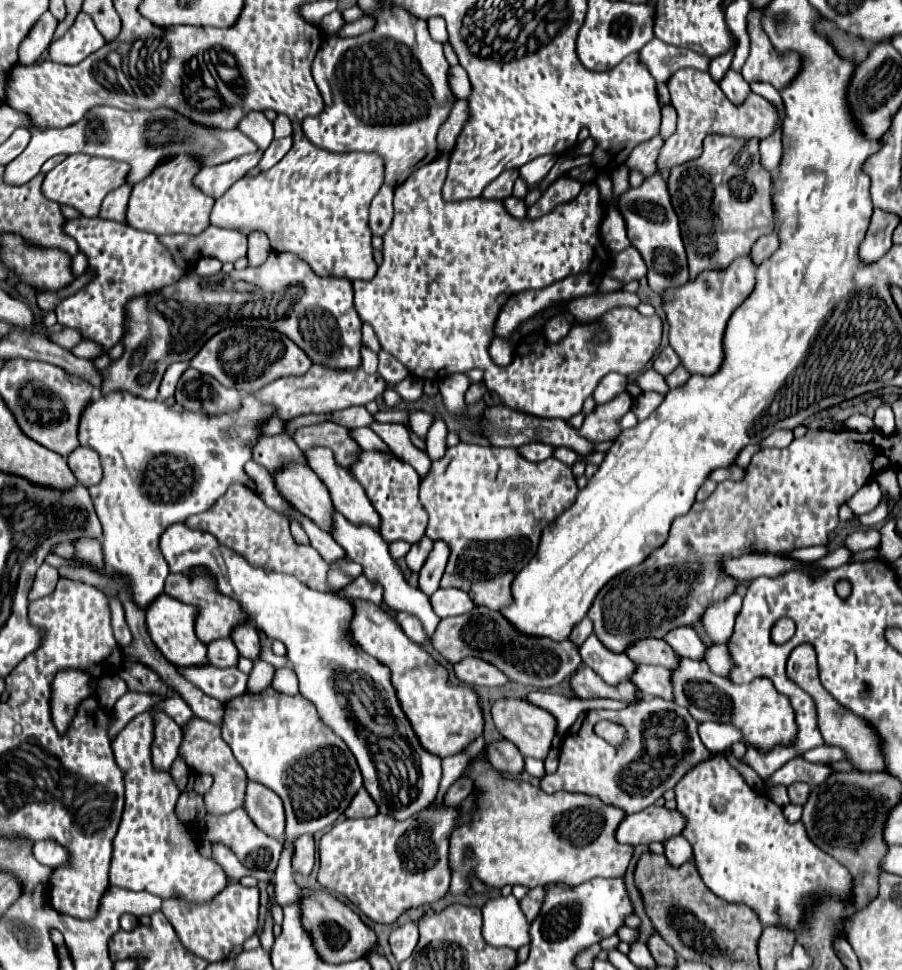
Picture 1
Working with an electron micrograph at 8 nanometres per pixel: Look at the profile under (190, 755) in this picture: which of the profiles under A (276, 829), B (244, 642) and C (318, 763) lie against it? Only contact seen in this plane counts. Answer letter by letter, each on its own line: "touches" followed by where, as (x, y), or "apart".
A: touches (244, 794)
B: apart
C: touches (229, 747)

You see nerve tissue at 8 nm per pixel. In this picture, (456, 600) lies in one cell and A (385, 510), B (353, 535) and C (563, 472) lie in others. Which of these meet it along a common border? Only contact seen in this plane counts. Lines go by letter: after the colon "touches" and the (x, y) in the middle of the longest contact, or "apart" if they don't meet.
A: apart
B: touches (433, 609)
C: touches (462, 591)

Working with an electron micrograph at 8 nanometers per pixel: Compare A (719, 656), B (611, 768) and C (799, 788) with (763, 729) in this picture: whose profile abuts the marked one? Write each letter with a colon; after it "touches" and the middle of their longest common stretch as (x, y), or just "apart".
A: touches (711, 669)
B: touches (687, 710)
C: apart

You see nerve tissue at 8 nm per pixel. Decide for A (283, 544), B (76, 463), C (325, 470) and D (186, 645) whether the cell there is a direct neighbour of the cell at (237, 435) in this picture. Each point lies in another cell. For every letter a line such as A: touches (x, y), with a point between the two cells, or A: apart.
A: touches (217, 500)
B: touches (99, 460)
C: apart
D: touches (153, 600)

